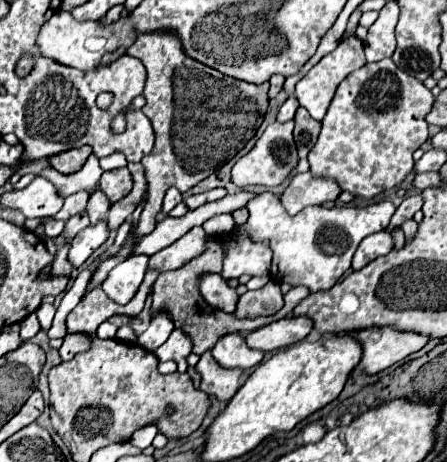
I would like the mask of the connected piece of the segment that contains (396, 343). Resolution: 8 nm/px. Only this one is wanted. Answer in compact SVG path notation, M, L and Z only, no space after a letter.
M371 327L359 333L353 331L353 337L363 345L363 359L359 367L371 375L409 357L429 341L429 335L399 331L397 327Z

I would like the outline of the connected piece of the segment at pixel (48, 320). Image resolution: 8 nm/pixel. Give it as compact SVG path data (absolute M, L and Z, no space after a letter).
M42 303L35 312L41 329L48 330L51 327L52 320L56 313L56 308L53 306L53 304Z

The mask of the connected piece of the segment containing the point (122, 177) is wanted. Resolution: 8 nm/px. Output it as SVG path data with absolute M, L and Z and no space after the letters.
M127 167L107 171L101 175L101 191L107 195L109 203L123 199L131 191L131 187L133 187L133 179Z

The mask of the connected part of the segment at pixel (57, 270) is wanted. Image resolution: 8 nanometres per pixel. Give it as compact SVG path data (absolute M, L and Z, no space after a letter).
M67 241L67 243L63 245L63 249L59 251L59 255L55 257L55 261L53 261L53 275L71 275L73 267L71 267L71 263L69 263L69 259L67 259L69 247L71 247L71 241Z

